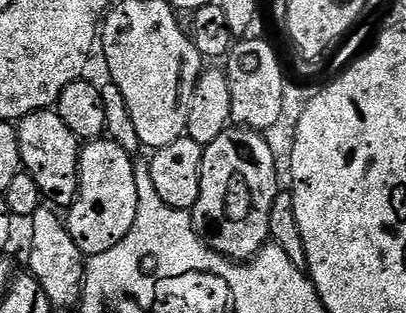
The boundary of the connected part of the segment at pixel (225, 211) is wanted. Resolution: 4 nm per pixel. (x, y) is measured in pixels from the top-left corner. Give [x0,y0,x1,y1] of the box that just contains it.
[192,127,280,262]

